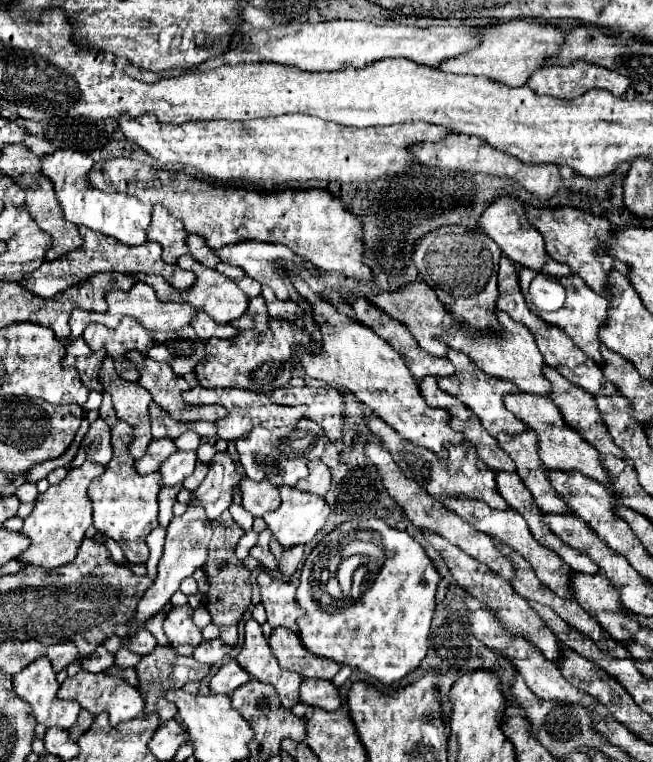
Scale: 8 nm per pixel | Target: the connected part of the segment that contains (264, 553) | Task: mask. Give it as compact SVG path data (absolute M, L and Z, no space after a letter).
M263 530L263 532L259 534L257 544L251 548L251 556L253 556L255 560L259 560L265 568L275 570L275 568L277 568L277 558L273 556L273 552L271 552L271 548L269 548L269 540L271 540L271 532L269 532L269 530Z

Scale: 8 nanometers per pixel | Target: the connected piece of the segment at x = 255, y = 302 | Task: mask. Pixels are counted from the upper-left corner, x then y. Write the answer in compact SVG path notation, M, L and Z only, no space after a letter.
M263 296L251 298L251 310L247 310L247 316L241 316L235 326L243 330L255 330L255 332L267 332L269 328L269 312Z

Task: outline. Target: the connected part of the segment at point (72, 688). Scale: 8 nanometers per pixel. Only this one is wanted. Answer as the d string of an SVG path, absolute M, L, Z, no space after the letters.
M79 670L75 676L69 676L61 684L61 688L57 692L57 698L61 698L61 700L77 700L81 704L81 708L91 712L93 716L97 716L101 712L107 712L111 724L119 724L119 722L133 720L133 718L141 716L143 706L145 706L139 688L127 684L123 678L109 676L109 674L103 674L103 672L93 674L93 672L87 672L87 670Z

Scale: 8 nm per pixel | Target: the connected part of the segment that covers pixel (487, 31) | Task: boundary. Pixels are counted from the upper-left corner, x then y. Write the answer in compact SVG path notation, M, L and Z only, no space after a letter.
M507 20L501 24L485 26L483 32L479 32L481 40L475 50L469 50L465 54L459 54L455 58L443 60L437 68L441 72L451 74L473 74L483 76L493 82L505 84L505 86L523 86L529 78L529 74L541 66L545 66L545 58L553 56L559 50L559 44L563 42L563 32L539 22L525 22L525 20Z

